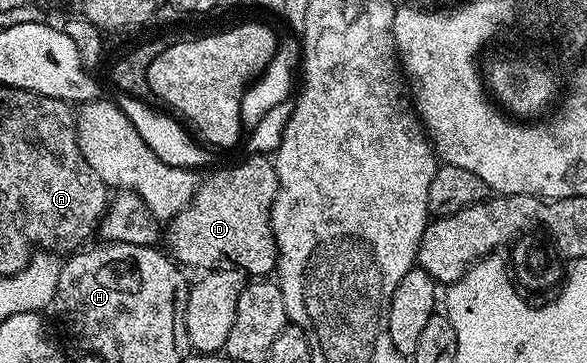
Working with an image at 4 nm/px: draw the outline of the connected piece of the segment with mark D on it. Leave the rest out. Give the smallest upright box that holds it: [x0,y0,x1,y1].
[164,156,278,279]

